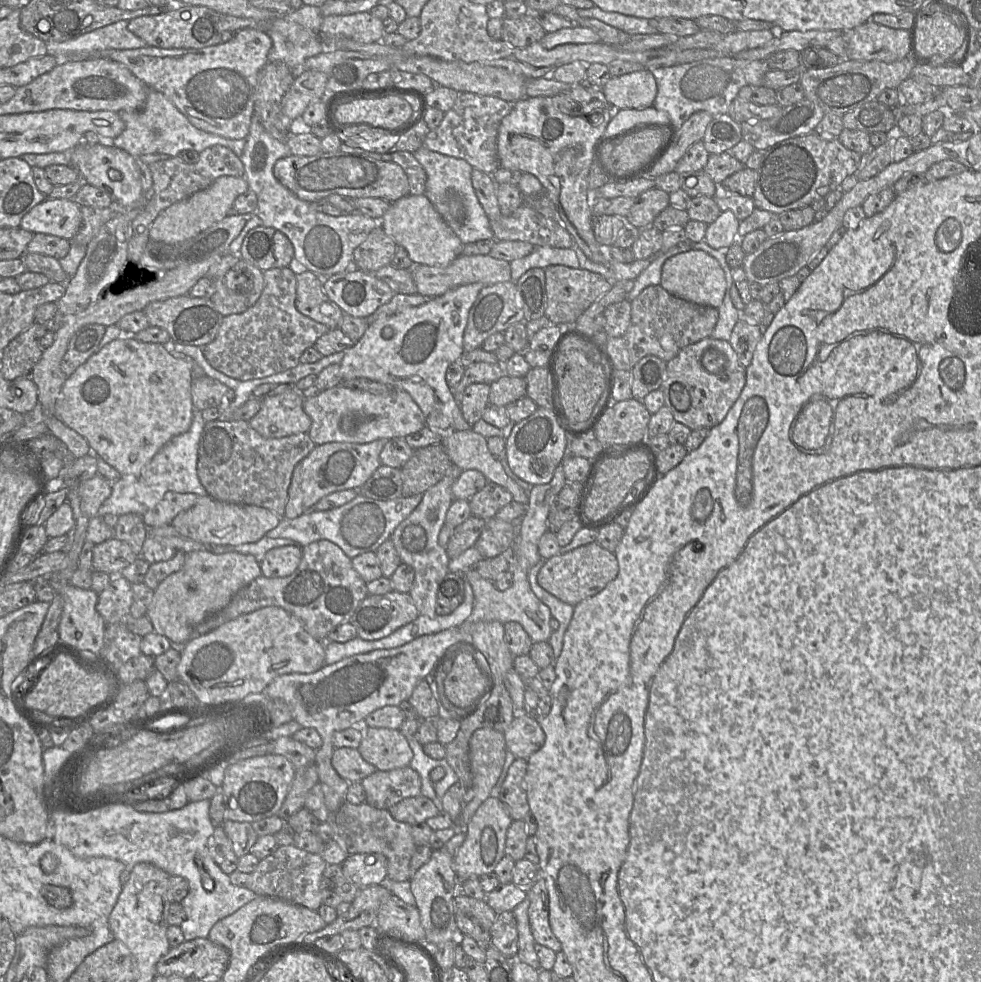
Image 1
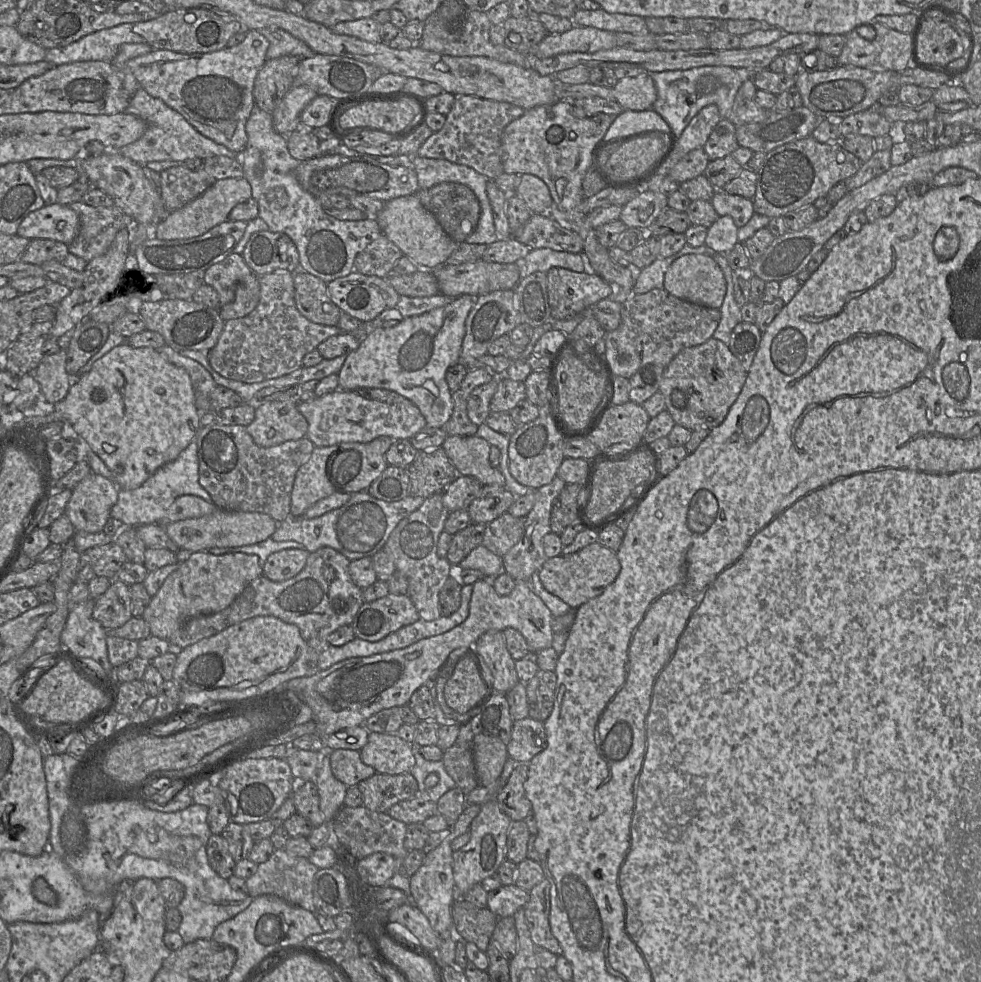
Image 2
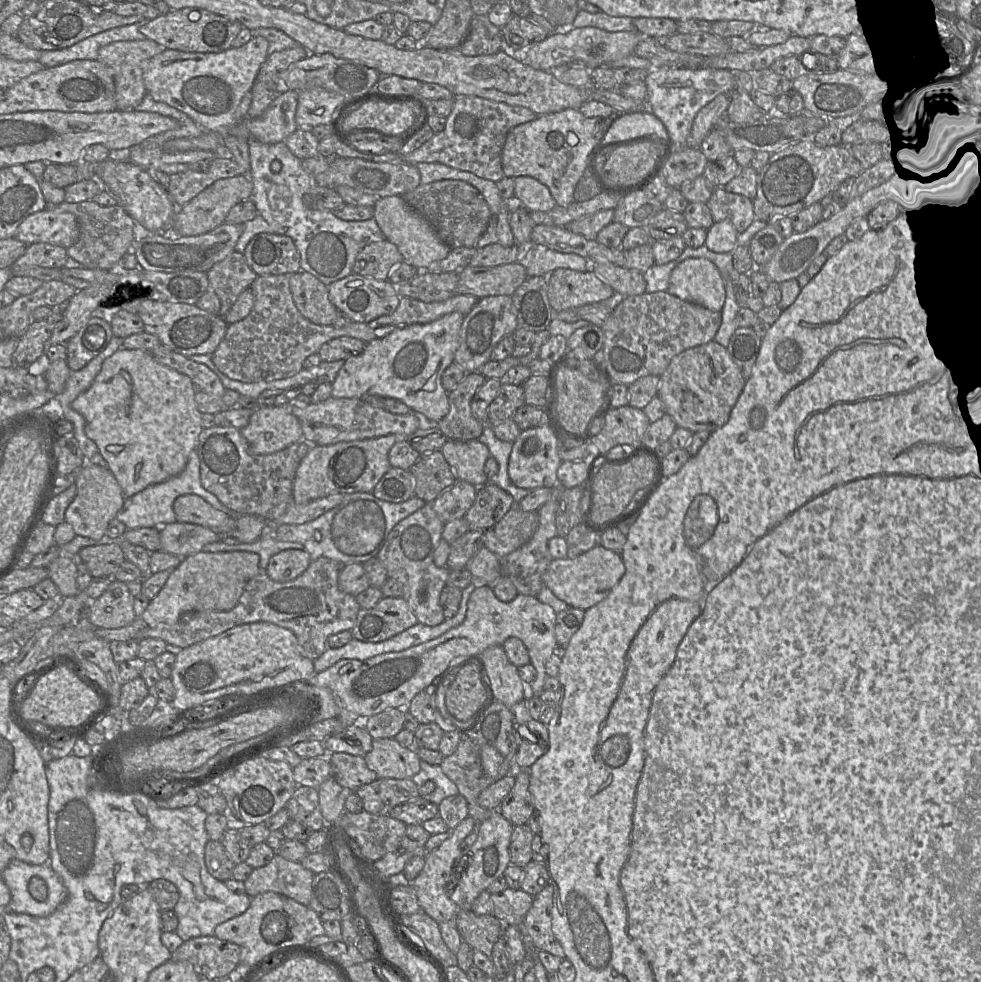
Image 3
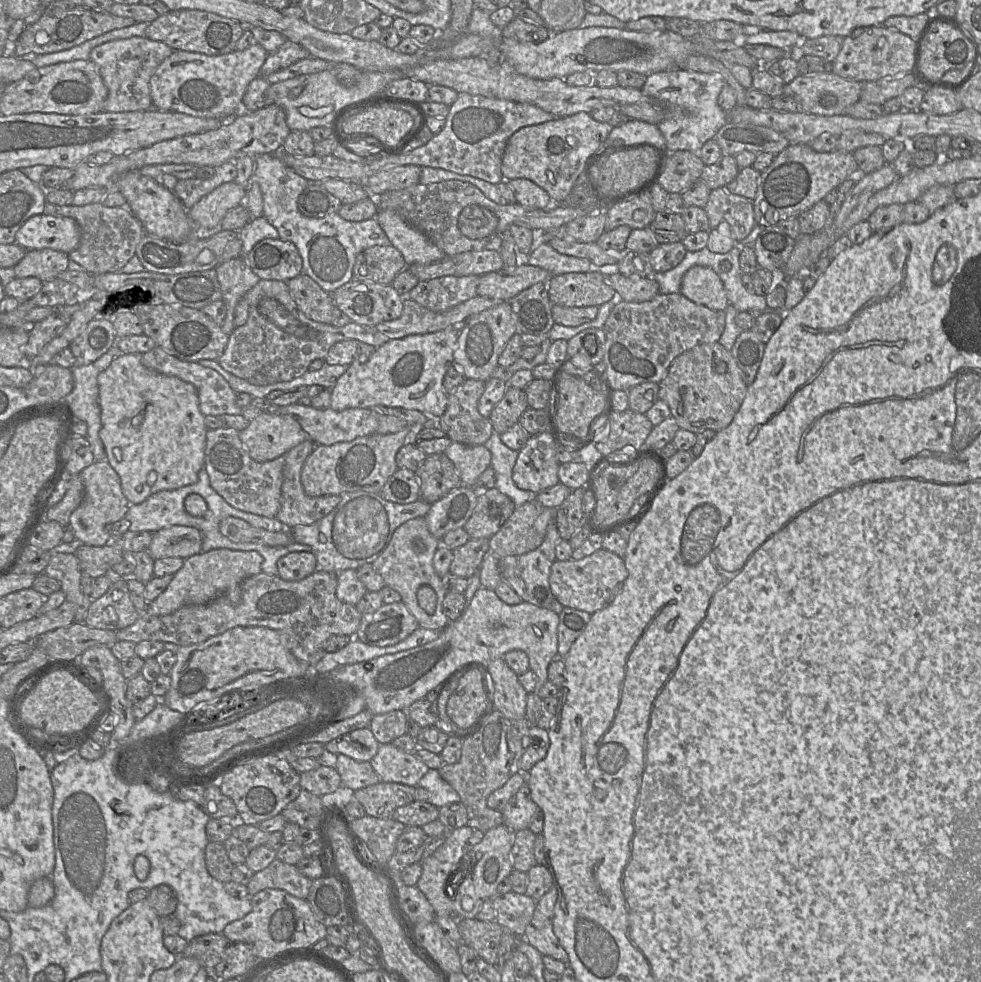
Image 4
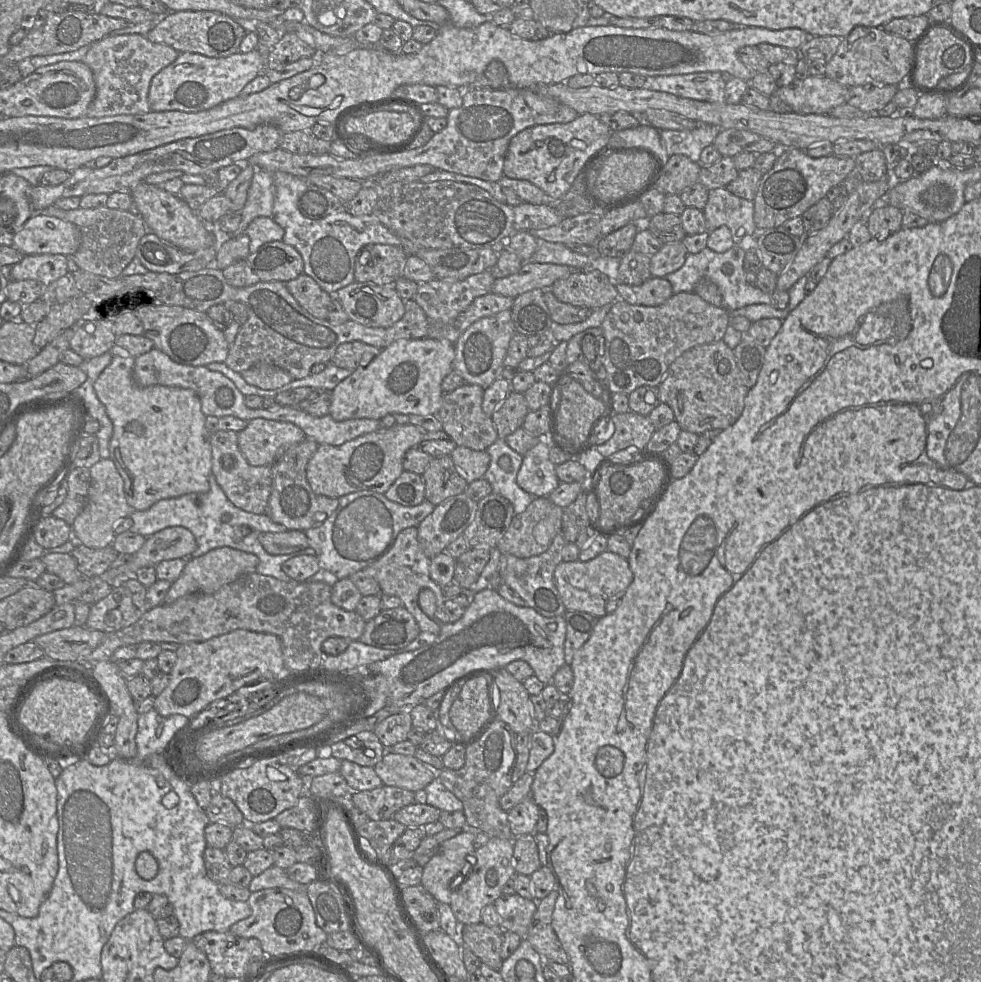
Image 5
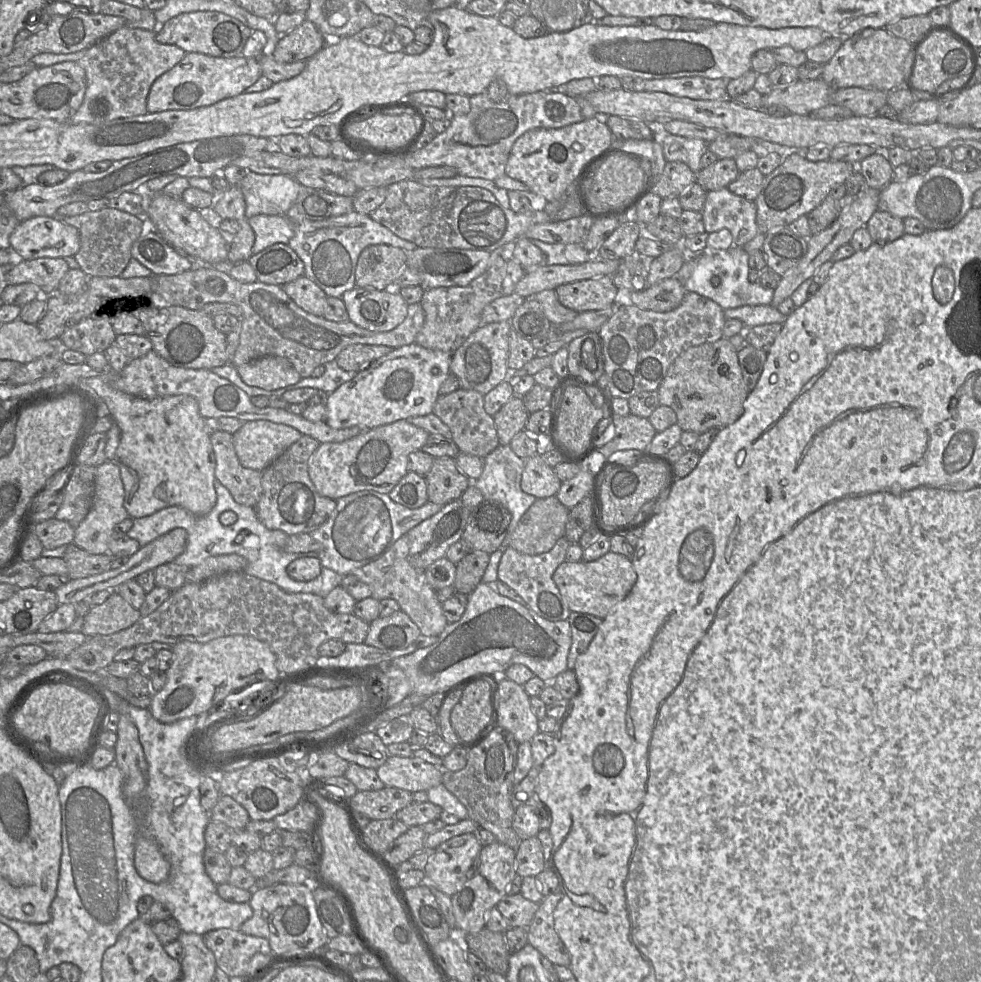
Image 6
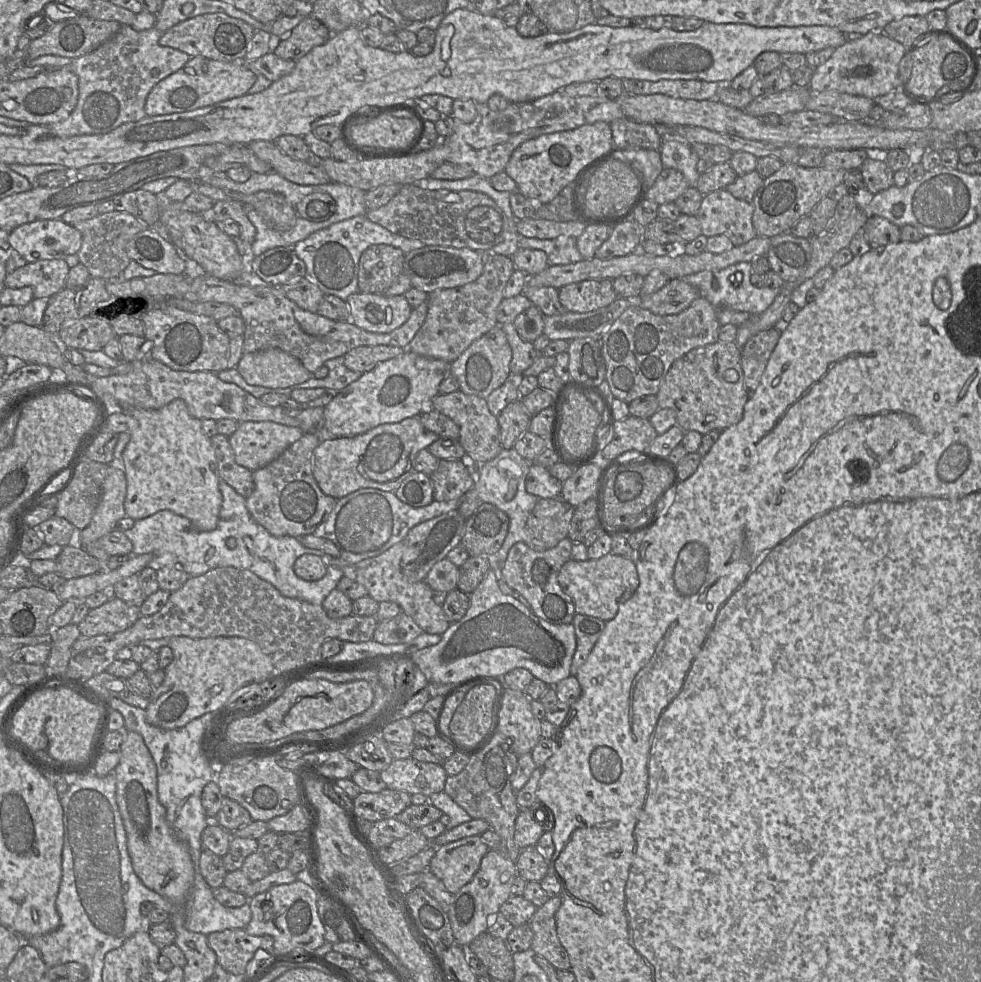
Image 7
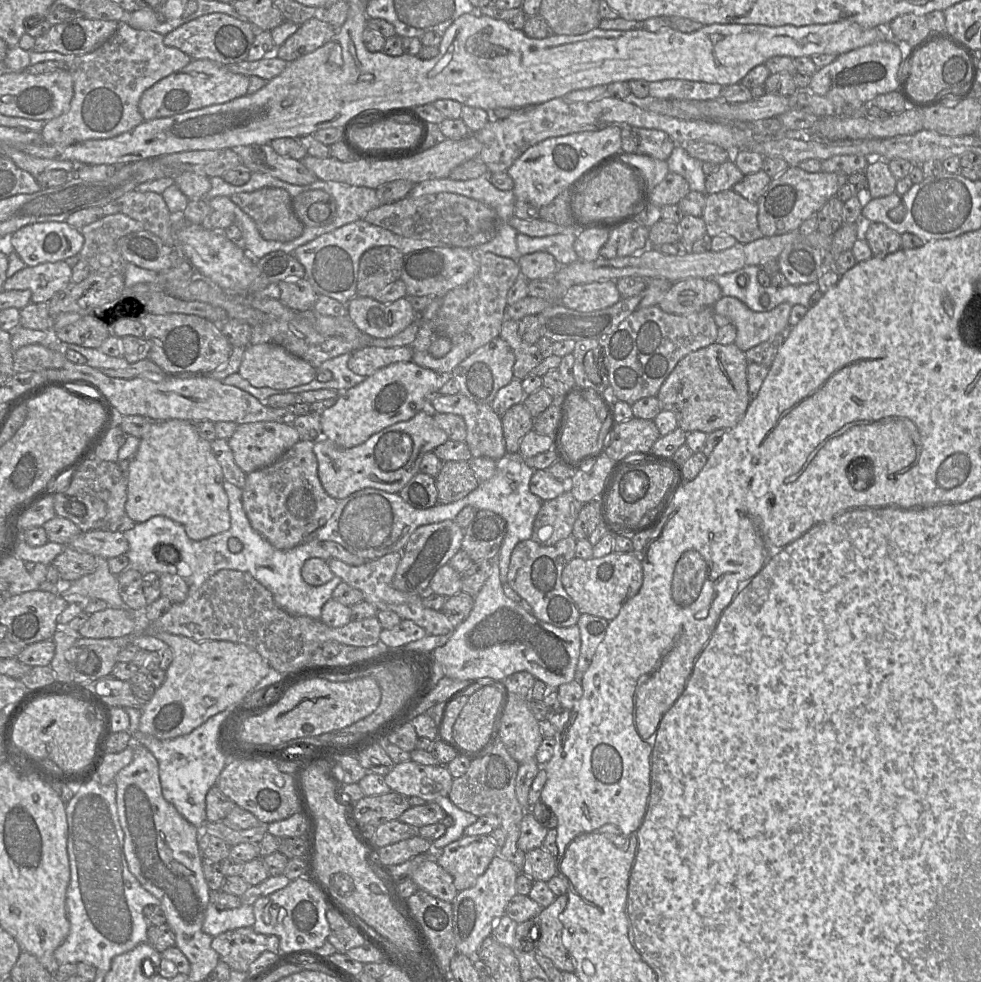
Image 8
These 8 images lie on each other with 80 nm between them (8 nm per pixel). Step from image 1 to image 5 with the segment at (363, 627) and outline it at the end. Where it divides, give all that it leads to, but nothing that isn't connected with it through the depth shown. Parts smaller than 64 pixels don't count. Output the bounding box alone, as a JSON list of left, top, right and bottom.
[358,605,420,650]

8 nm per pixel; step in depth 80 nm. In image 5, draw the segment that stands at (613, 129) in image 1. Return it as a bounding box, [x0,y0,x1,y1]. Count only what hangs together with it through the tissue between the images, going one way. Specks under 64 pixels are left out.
[607,123,669,169]

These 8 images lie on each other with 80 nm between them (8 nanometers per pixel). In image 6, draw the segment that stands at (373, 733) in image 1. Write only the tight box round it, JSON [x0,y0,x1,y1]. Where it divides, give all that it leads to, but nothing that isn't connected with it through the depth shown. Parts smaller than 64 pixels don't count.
[376,756,443,793]

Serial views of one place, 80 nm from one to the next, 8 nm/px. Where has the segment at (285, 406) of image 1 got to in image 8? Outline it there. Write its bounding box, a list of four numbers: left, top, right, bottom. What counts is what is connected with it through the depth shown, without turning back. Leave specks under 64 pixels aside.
[228,421,299,474]

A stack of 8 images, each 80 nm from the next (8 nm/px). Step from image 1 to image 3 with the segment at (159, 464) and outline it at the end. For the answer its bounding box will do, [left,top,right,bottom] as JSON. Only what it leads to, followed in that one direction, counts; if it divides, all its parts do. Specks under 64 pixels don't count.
[116,450,242,530]

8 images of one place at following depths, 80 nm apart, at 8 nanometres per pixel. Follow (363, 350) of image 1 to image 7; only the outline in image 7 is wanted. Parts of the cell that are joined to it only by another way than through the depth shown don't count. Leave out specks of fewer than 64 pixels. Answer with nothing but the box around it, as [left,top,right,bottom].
[324,350,450,437]

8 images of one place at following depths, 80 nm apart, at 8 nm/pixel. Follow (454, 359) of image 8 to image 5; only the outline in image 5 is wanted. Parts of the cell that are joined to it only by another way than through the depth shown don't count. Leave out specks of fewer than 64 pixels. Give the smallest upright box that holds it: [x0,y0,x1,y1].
[413,267,495,344]

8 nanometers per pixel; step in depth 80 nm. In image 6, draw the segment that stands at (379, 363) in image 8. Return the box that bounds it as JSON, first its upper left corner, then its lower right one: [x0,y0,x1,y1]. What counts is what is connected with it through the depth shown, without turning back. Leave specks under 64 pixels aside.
[335,344,393,372]

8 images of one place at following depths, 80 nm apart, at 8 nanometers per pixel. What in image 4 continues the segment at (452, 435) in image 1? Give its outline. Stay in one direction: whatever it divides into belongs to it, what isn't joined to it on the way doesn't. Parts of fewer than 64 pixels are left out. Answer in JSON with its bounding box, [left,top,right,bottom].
[444,444,491,487]

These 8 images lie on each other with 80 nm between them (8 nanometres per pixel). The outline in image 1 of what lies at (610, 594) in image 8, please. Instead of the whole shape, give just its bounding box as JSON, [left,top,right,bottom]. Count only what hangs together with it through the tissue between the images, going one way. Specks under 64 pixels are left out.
[537,542,619,606]

